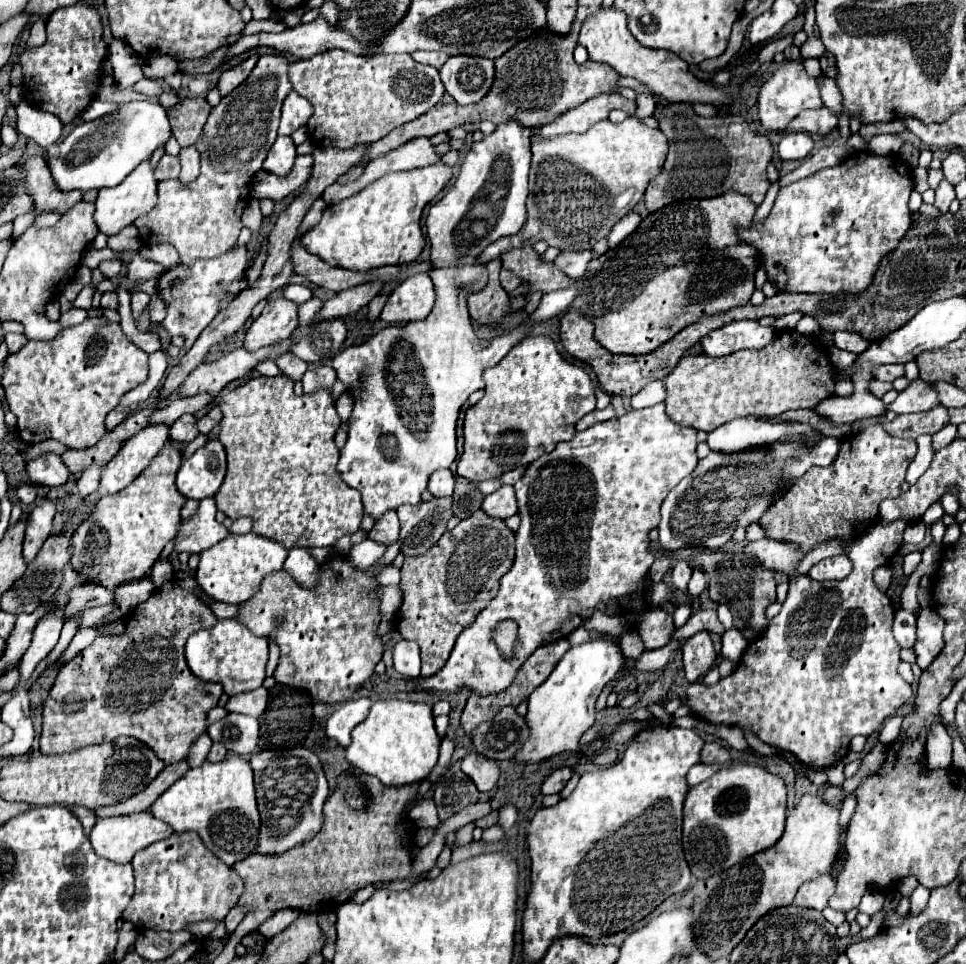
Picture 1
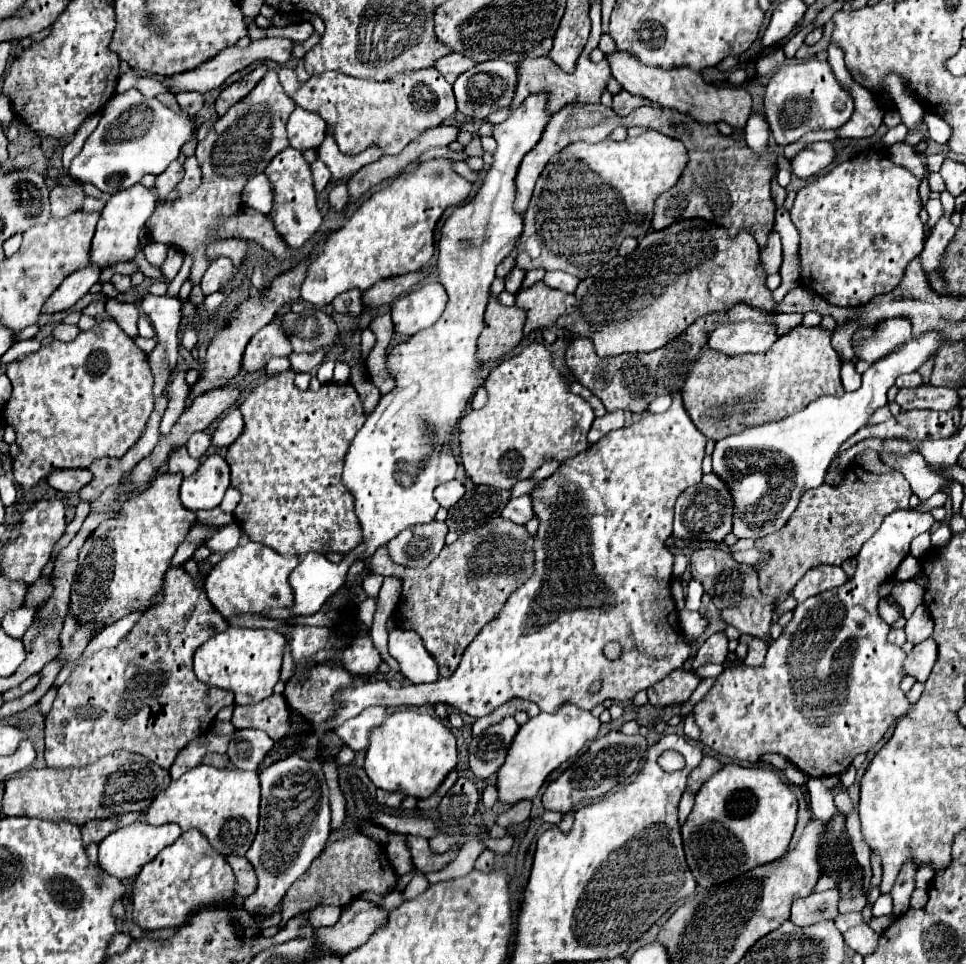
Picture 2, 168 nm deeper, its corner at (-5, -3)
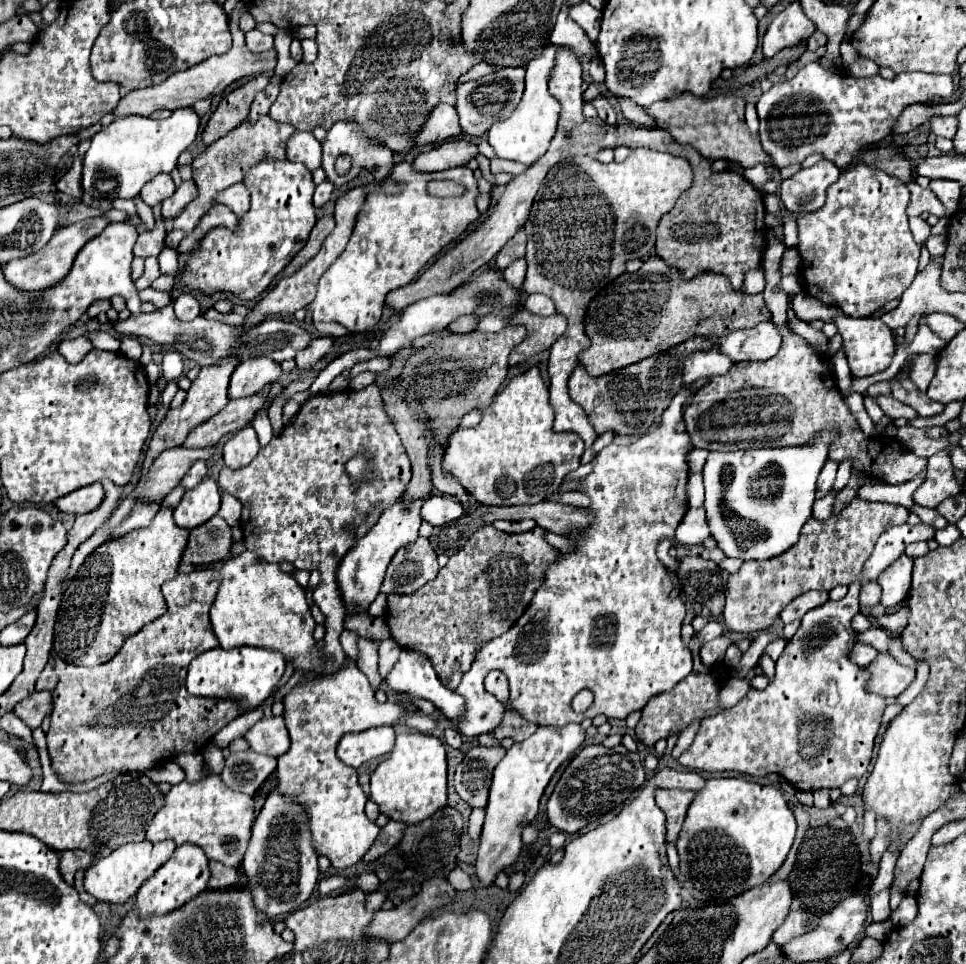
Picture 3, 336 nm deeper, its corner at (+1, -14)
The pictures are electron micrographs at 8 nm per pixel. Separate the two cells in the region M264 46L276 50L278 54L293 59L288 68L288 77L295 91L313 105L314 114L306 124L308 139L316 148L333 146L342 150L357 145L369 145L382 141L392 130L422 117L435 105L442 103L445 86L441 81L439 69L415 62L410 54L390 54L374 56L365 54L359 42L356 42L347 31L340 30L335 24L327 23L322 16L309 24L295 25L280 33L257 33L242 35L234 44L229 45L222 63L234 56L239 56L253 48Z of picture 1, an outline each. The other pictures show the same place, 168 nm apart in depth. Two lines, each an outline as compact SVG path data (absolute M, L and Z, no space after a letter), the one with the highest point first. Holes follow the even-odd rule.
M318 16L316 20L309 22L309 24L295 25L293 28L286 28L284 32L280 33L257 33L254 35L242 35L234 44L229 45L225 57L222 63L229 61L234 56L239 56L243 52L247 52L253 48L264 46L276 50L278 54L289 56L289 58L306 59L312 58L315 54L327 51L327 49L339 48L348 52L354 52L355 54L365 54L363 48L360 47L359 42L356 42L347 31L340 30L335 24L327 23L322 16Z
M327 49L312 58L292 60L288 77L292 91L313 105L314 114L306 128L308 139L316 148L333 146L346 150L382 141L395 128L442 103L446 92L439 69L415 62L410 54L374 56Z

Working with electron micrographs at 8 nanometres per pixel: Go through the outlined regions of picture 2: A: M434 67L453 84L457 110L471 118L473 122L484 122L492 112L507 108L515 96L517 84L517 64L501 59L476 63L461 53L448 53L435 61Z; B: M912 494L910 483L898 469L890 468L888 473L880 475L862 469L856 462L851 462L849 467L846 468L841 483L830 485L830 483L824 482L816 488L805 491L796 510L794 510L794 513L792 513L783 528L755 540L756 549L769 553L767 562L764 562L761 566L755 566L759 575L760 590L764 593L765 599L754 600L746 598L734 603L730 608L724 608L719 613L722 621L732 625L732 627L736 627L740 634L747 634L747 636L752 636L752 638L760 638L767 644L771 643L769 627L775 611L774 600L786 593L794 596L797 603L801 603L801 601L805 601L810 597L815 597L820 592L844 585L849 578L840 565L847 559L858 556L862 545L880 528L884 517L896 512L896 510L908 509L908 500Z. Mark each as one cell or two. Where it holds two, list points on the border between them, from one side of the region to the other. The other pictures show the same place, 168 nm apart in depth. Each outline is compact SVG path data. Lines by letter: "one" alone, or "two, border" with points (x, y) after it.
A: two, border (476, 64), (464, 70), (453, 83)
B: two, border (839, 565), (818, 564), (810, 568), (795, 583), (790, 591), (791, 593)

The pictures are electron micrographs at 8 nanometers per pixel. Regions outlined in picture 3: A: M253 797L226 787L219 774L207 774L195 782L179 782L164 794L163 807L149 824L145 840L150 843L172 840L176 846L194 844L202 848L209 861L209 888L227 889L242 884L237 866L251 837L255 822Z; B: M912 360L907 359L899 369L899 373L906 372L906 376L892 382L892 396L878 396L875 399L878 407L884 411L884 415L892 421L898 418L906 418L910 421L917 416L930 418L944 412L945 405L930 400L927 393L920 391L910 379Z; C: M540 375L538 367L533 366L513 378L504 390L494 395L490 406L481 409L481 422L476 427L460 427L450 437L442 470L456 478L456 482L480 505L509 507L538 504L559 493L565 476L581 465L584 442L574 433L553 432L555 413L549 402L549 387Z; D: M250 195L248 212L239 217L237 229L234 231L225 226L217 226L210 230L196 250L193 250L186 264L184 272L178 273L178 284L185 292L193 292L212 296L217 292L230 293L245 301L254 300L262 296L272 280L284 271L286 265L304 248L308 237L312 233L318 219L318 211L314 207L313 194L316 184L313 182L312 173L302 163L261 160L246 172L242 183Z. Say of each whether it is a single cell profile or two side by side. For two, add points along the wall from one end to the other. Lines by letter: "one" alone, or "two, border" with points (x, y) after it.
A: two, border (209, 861), (219, 861), (235, 867)
B: two, border (891, 396), (909, 405), (917, 415)
C: one
D: one

